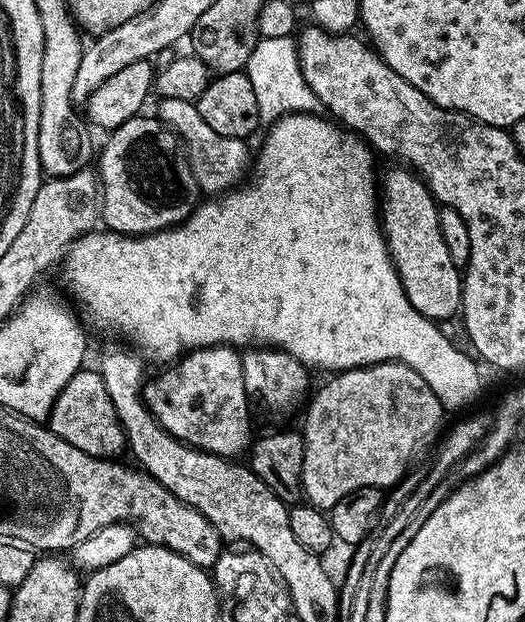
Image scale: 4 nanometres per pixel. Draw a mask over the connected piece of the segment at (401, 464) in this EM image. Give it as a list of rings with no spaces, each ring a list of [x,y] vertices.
[[[371,364],[368,368],[338,372],[326,380],[329,381],[314,396],[312,393],[307,404],[309,413],[303,427],[305,457],[300,487],[300,491],[305,492],[304,499],[322,510],[334,508],[346,496],[362,490],[389,490],[398,485],[410,471],[409,459],[413,451],[420,446],[421,440],[427,439],[440,426],[443,417],[441,403],[435,398],[431,386],[427,386],[427,382],[406,364]]]

